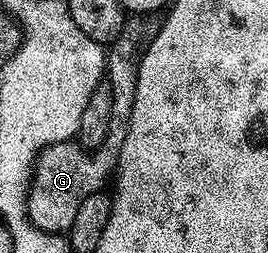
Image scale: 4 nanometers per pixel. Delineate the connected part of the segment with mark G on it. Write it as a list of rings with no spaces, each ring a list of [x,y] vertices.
[[[132,19],[125,24],[118,39],[106,49],[106,83],[112,88],[114,107],[112,108],[112,126],[106,139],[99,147],[90,150],[84,148],[79,140],[54,143],[45,149],[38,158],[34,170],[32,187],[28,197],[28,213],[38,228],[48,233],[64,233],[74,223],[78,207],[86,195],[101,192],[104,184],[109,184],[116,168],[116,159],[126,139],[126,129],[130,111],[134,107],[134,91],[138,87],[138,67],[140,55],[150,37],[150,28],[144,19]]]

